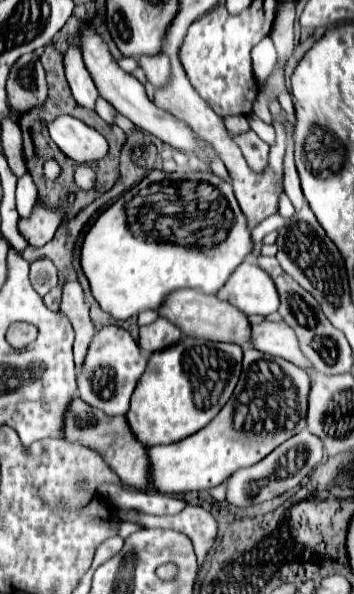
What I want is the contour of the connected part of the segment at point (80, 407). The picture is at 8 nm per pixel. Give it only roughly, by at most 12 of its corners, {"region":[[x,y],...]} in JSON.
{"region":[[81,399],[65,441],[93,449],[133,489],[149,487],[145,447],[123,415]]}

